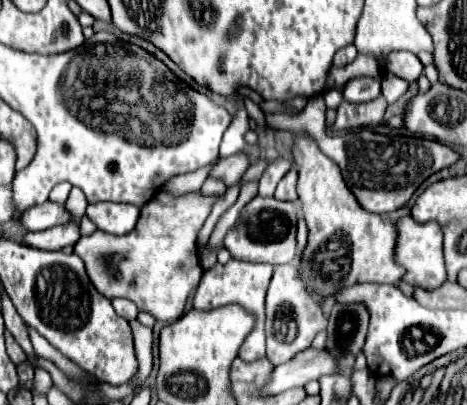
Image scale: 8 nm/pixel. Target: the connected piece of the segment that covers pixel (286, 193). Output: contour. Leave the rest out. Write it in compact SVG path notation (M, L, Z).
M291 168L291 172L287 172L287 176L283 176L283 180L279 182L279 186L277 186L277 190L275 190L275 198L295 202L295 200L297 200L295 184L297 184L297 170Z

